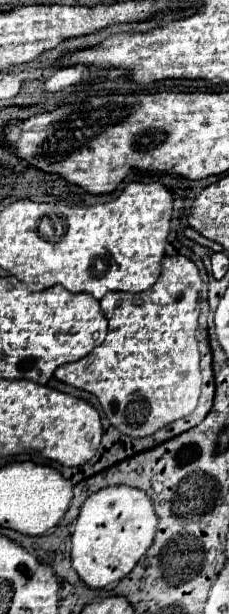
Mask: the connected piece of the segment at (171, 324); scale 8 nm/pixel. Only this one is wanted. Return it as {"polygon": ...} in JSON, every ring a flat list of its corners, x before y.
{"polygon":[[183,255,163,257,161,275,159,275,157,283,155,283,151,289,147,289,147,291,143,291,143,293,137,293,137,295,133,295,133,293,107,293,107,295,101,299,101,311,103,311,105,319,109,321,107,339,103,341,103,345,95,347,87,357,79,359,79,361,75,361,75,363,61,365,61,367,55,371,55,377,57,377,59,381,71,385,71,387,77,387,77,389,81,389,81,391,93,393,93,395,99,399,99,403,101,403,101,407,103,407,107,419,111,421,111,425,113,425,119,433,129,435,129,437,149,437,149,435,153,435,155,431,163,429,165,425,169,425,169,423,173,423,173,421,177,421,177,419,183,419,185,415,193,413,195,407,197,407,199,391,201,391,201,369,199,369,199,359,201,359,201,357,199,357,197,339,195,339,197,317,199,317,199,291,197,291,197,287,203,287,203,281,201,281,199,269,195,267,195,263,193,263,191,259,187,259,187,257,183,257]]}

